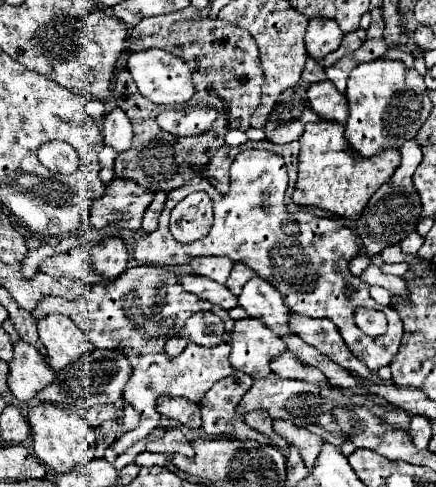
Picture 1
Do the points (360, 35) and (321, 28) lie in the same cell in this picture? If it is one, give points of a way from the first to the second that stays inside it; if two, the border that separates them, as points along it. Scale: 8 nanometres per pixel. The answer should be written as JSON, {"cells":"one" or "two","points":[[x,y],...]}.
{"cells":"two","points":[[322,62],[328,54],[331,54],[332,52],[338,50],[345,35]]}

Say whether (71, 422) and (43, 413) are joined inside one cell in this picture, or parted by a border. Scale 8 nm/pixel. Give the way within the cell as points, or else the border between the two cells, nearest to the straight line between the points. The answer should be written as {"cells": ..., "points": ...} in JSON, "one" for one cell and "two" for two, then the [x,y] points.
{"cells":"one","points":[[57,420]]}

